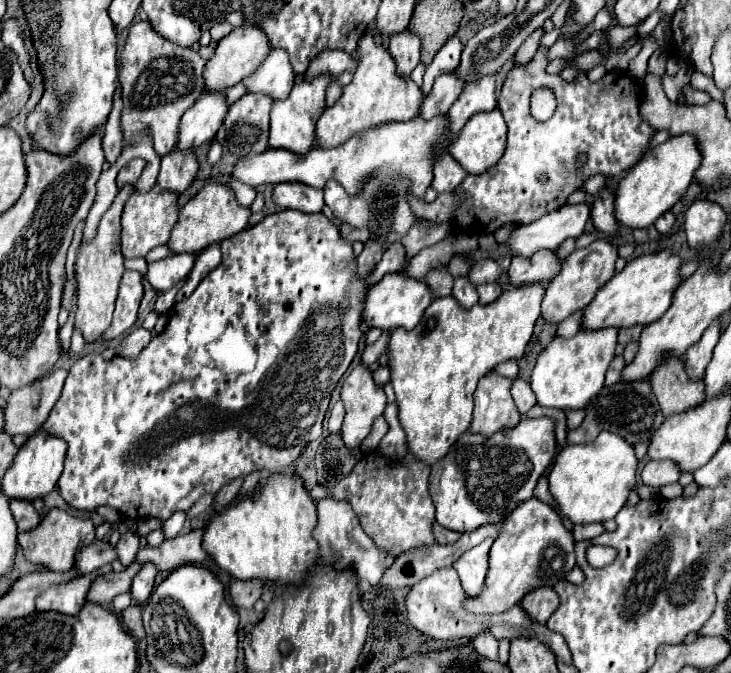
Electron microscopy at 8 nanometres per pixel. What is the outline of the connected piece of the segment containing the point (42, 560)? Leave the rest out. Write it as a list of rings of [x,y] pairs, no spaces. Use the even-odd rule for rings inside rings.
[[[52,508],[48,510],[40,524],[28,532],[20,532],[18,534],[18,544],[24,550],[24,556],[34,562],[34,564],[42,564],[52,572],[68,572],[72,570],[72,556],[76,552],[76,548],[88,546],[94,542],[94,524],[88,518],[76,518],[66,514],[64,510]]]

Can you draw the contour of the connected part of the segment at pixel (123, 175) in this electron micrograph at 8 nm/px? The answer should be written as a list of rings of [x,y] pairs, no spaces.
[[[140,158],[132,160],[128,166],[124,166],[118,172],[118,178],[116,178],[118,186],[122,188],[124,184],[136,184],[138,178],[140,178],[140,174],[142,174],[142,170],[144,170],[144,166],[146,166],[146,160],[140,160]]]

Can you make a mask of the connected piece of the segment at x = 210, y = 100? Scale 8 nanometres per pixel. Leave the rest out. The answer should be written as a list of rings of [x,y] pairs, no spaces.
[[[204,92],[180,120],[178,148],[196,148],[210,142],[228,114],[224,92]]]

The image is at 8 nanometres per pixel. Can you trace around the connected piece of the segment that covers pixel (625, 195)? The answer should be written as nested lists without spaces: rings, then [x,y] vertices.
[[[680,134],[668,138],[664,144],[648,150],[636,168],[628,172],[618,184],[616,190],[616,220],[630,228],[648,228],[652,226],[664,210],[670,210],[688,190],[696,168],[700,166],[702,156],[698,142],[692,134]]]

